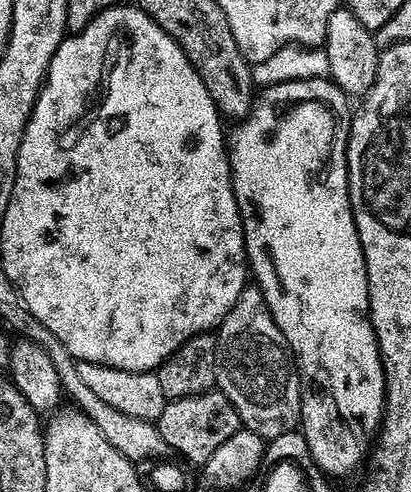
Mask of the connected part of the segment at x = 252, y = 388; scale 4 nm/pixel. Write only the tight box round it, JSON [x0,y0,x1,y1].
[214,284,302,440]

